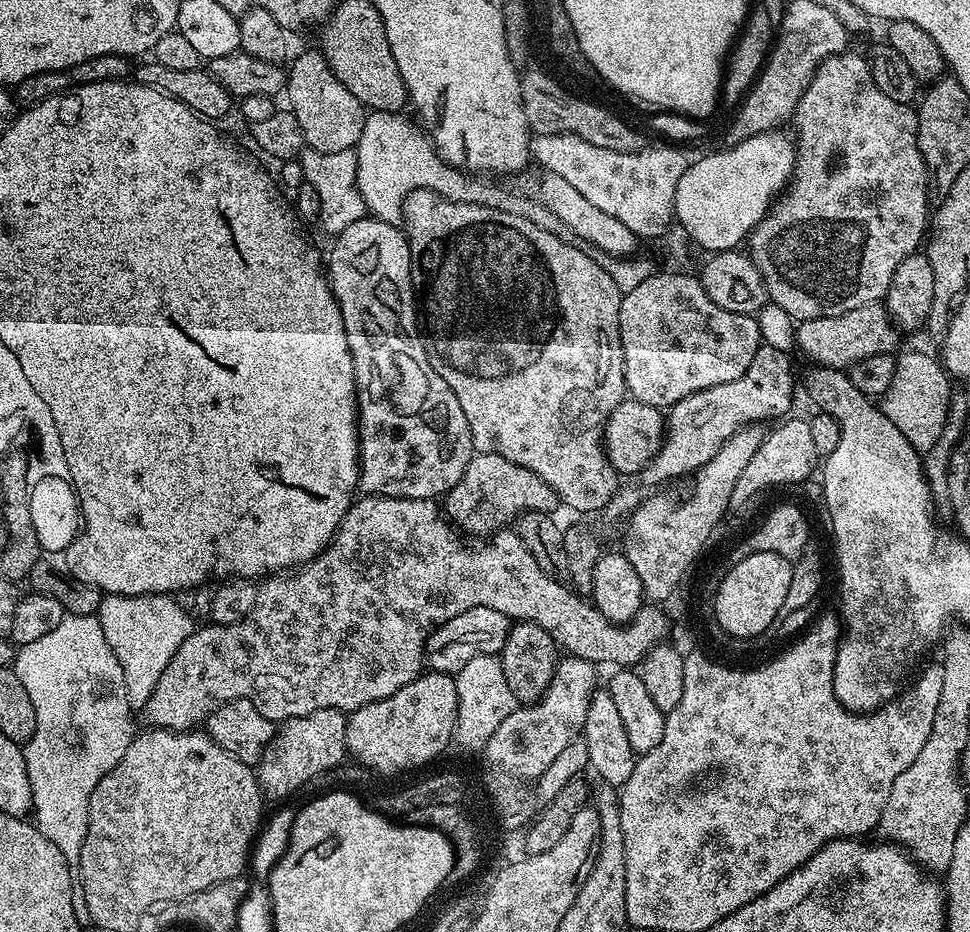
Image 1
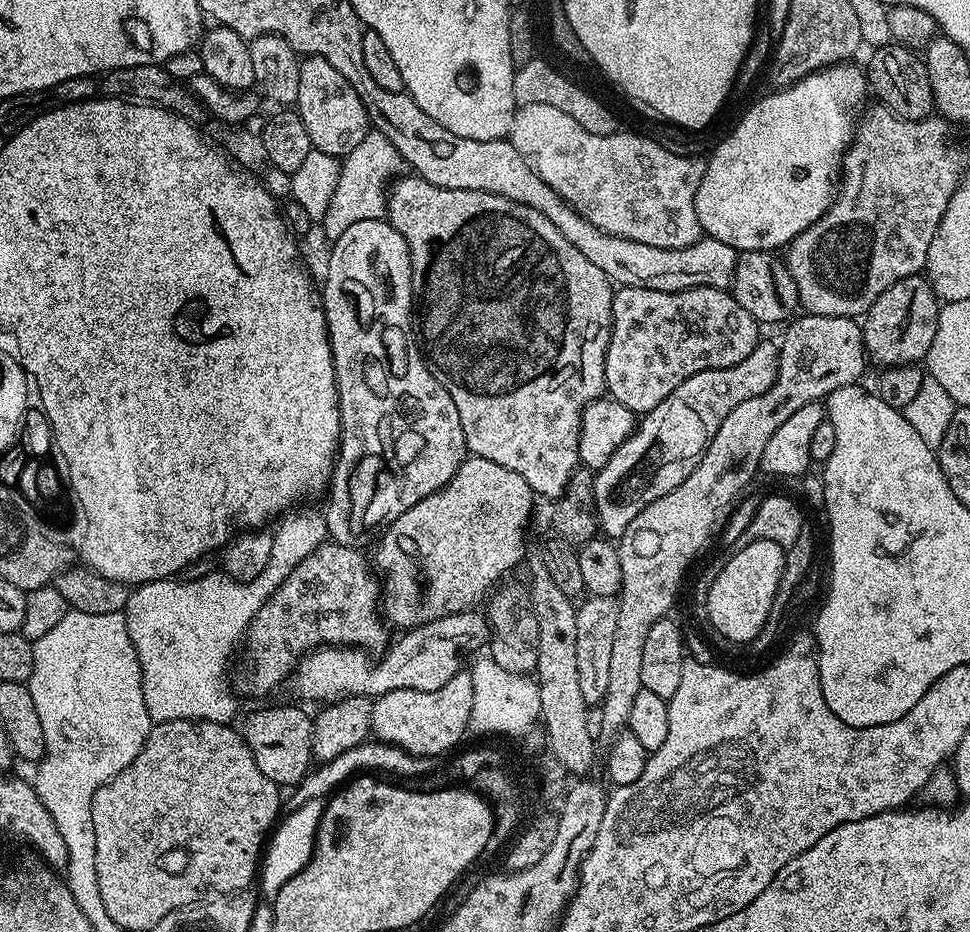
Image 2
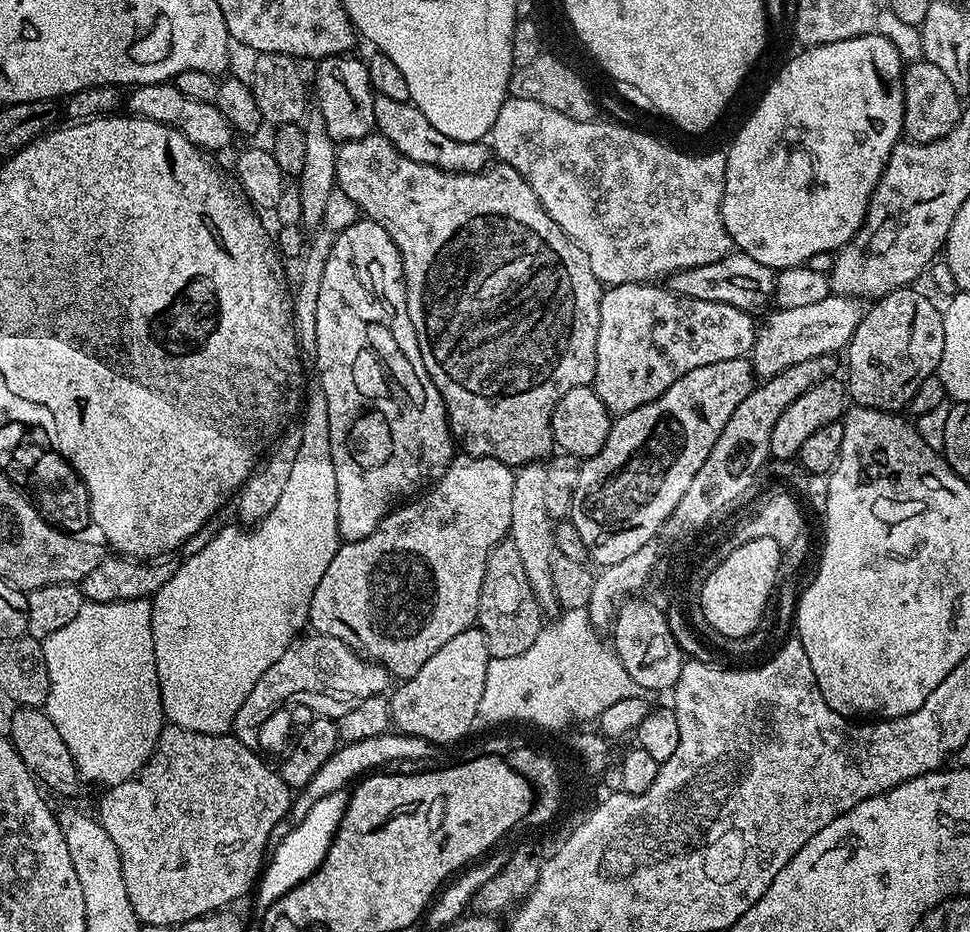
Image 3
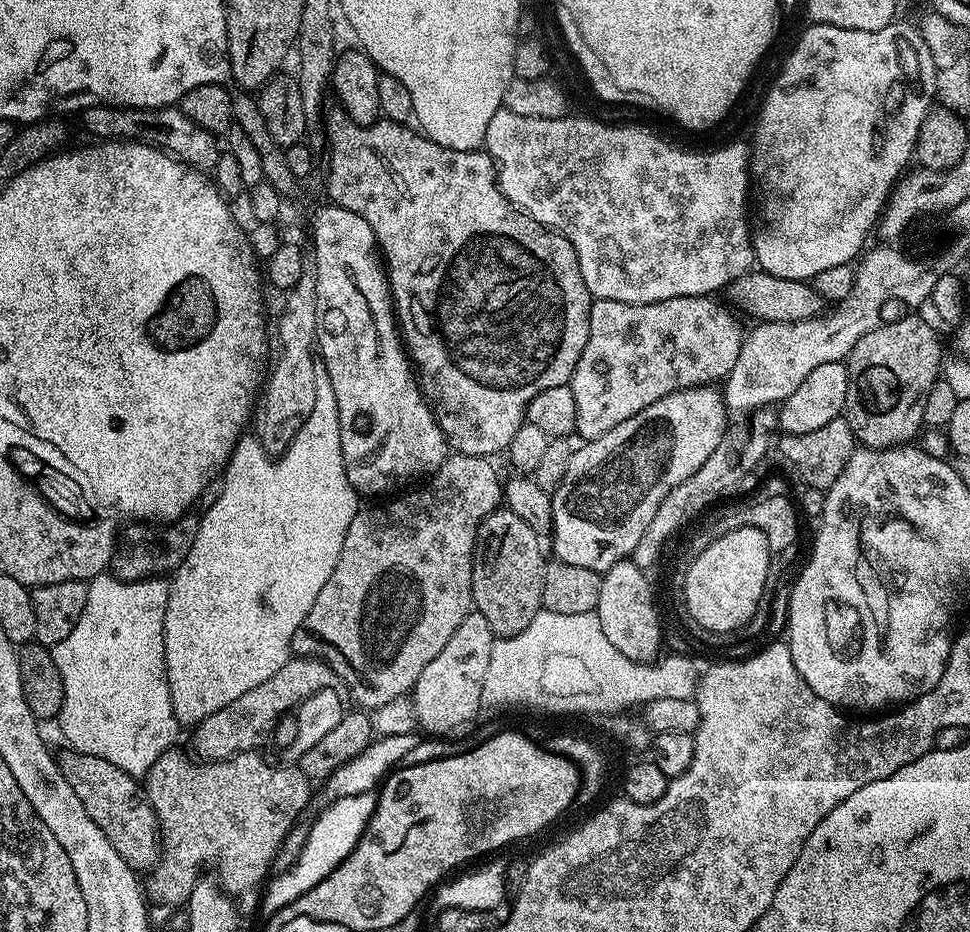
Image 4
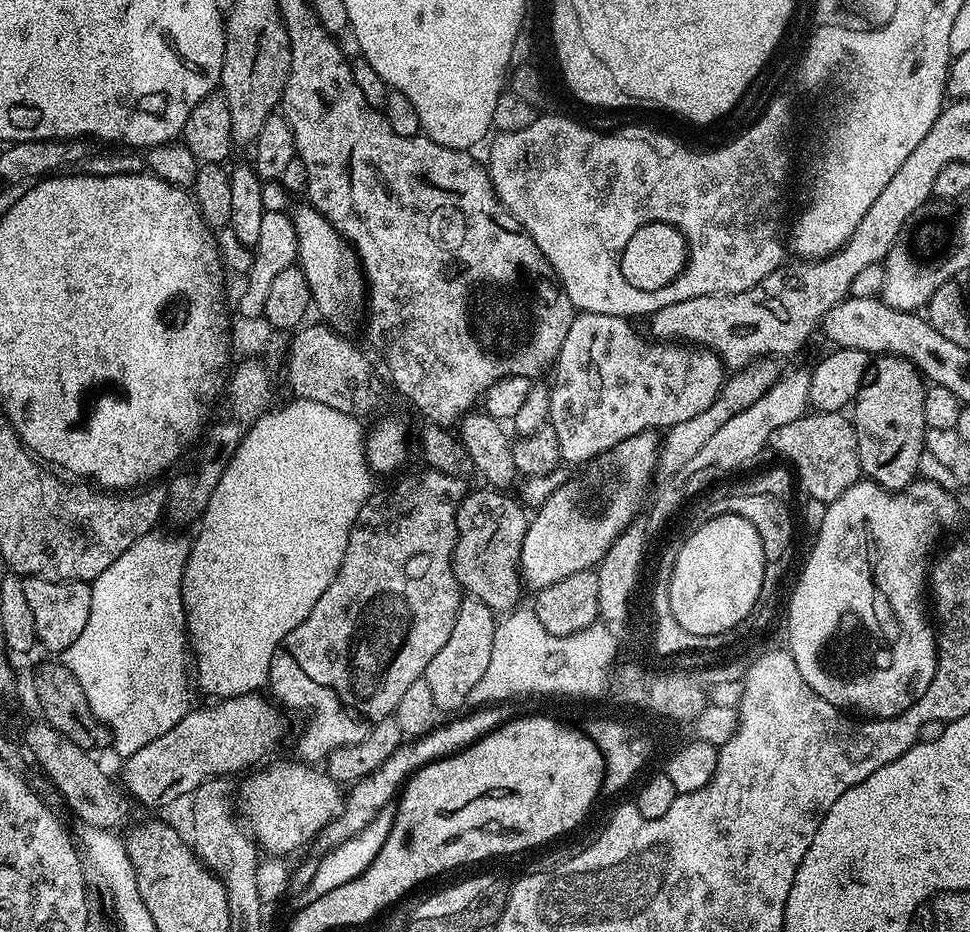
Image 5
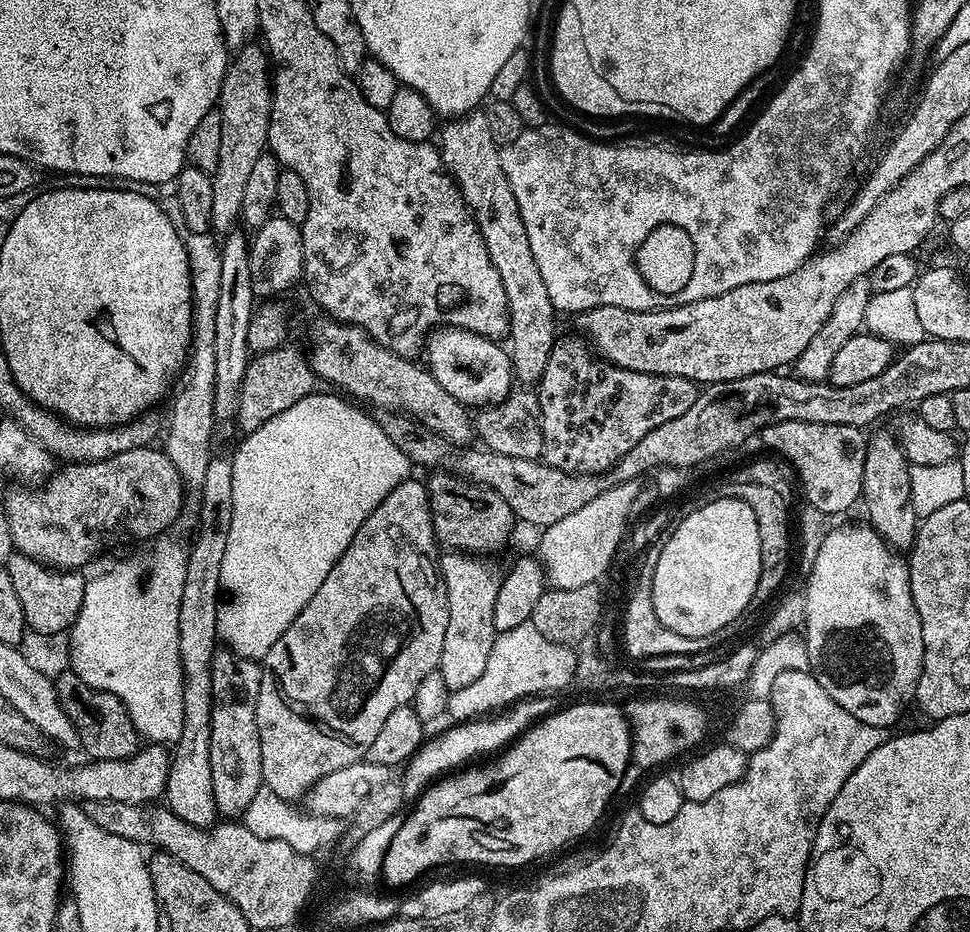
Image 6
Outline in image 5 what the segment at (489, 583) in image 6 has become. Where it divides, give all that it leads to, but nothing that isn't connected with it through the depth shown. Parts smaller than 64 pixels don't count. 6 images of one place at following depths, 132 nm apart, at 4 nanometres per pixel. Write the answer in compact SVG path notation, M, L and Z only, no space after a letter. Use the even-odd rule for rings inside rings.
M461 599L454 630L450 630L450 639L442 650L438 650L438 654L434 654L434 658L430 658L430 666L426 666L422 677L434 694L434 706L441 713L456 714L468 704L470 690L474 690L474 686L478 686L478 678L486 674L497 623L497 617L480 600Z

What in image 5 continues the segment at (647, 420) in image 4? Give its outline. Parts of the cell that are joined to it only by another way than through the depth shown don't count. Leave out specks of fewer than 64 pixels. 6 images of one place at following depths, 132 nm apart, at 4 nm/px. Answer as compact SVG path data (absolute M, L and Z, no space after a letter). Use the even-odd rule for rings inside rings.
M656 430L634 434L618 442L618 446L596 457L592 466L596 468L589 467L584 470L589 472L573 480L572 477L565 479L564 484L546 498L544 505L535 509L522 541L519 565L520 579L529 589L554 586L554 582L570 574L597 567L631 520L641 515L643 508L640 507L643 504L645 507L652 471L655 473L660 463L661 443L661 433Z

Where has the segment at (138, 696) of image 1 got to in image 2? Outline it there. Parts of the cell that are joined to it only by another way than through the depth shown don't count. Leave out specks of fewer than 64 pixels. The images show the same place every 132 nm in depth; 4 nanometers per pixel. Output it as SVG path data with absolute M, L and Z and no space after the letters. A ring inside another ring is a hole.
M301 507L299 510L296 510L301 510L301 512L293 511L291 514L285 515L283 519L279 521L279 524L281 523L280 529L275 529L272 538L270 558L266 562L262 574L258 574L253 580L236 580L223 571L217 570L217 572L208 572L205 576L198 577L197 580L180 580L184 578L151 580L145 584L137 584L129 591L128 604L124 607L122 615L126 622L126 630L130 634L130 642L134 642L134 650L138 654L138 662L142 670L142 694L146 698L146 710L154 722L162 720L205 720L206 722L218 722L219 724L232 724L233 721L235 721L236 696L232 693L231 686L228 685L228 663L232 660L232 651L234 651L239 644L241 647L248 628L252 624L252 619L260 613L261 606L268 601L270 594L274 594L274 590L278 590L278 586L282 586L282 582L288 577L290 570L294 570L294 566L298 566L298 562L302 562L315 548L320 547L321 544L328 540L328 527L324 521L323 511L317 510L317 512L315 512L312 508L303 508L304 507Z

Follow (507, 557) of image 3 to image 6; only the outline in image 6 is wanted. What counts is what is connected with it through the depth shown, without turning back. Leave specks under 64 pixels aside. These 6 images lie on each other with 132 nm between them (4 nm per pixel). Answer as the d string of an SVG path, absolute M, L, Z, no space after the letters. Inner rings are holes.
M440 470L433 473L433 477L426 482L437 543L445 549L468 554L479 553L478 550L500 549L507 542L513 526L516 526L509 504L492 488L482 487L445 472Z

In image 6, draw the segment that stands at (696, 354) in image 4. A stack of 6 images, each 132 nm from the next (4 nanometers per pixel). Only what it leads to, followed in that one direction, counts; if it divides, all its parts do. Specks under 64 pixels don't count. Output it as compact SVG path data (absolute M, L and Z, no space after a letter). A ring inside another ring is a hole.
M557 339L538 385L540 425L544 439L542 459L545 464L563 472L594 474L607 472L620 461L626 450L630 450L630 446L634 446L634 442L642 442L642 438L646 438L650 430L662 426L662 422L670 422L686 414L686 410L694 406L698 385L696 381L681 376L655 376L619 368L617 364L609 364L594 354L593 349L581 340Z

